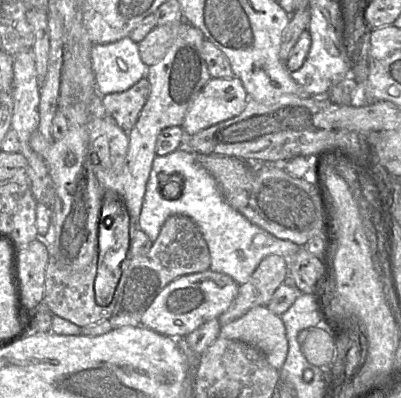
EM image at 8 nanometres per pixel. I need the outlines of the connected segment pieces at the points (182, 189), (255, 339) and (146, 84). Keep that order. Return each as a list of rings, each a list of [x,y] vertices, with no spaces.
[[[183,149],[156,155],[139,217],[140,229],[154,243],[165,221],[176,214],[188,216],[199,226],[210,252],[210,269],[230,276],[239,285],[250,279],[266,256],[278,254],[288,258],[301,247],[275,237],[235,210],[224,199],[214,177],[198,162],[197,154]]]
[[[257,306],[220,328],[219,337],[239,340],[261,350],[269,364],[280,370],[286,362],[288,340],[280,316]]]
[[[144,77],[126,91],[103,96],[102,103],[118,126],[129,133],[135,126],[149,94],[150,82]]]

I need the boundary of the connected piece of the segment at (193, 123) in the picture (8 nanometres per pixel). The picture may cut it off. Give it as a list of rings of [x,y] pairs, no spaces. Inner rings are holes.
[[[211,77],[188,109],[181,127],[185,135],[196,134],[238,116],[248,100],[248,93],[238,77]]]

